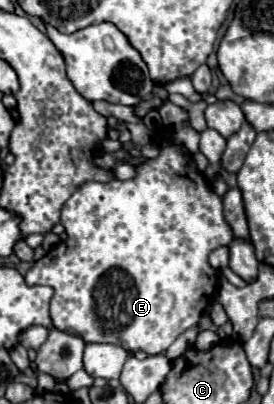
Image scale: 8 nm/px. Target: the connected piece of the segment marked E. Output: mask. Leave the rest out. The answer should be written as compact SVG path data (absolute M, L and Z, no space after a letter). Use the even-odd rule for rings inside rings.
M162 129L158 133L158 145L162 147L162 153L156 159L148 159L144 165L138 165L138 175L134 179L130 179L130 181L118 179L118 181L110 181L110 183L90 181L90 183L84 183L82 187L78 187L78 191L64 203L62 217L60 217L60 223L64 225L68 239L62 241L60 245L56 245L54 249L50 249L40 261L36 261L24 277L28 285L48 285L54 289L54 297L50 301L50 317L54 321L54 327L60 331L66 331L70 335L78 335L86 343L112 343L112 345L124 347L128 353L136 353L136 351L144 351L148 355L166 353L166 349L174 343L174 339L178 335L182 335L186 329L198 325L200 317L204 315L204 311L208 309L208 305L216 293L218 271L210 267L208 255L216 247L228 245L234 237L234 233L230 231L230 225L226 223L224 213L222 213L222 199L208 187L206 177L196 169L188 151L184 147L174 145L172 131Z

